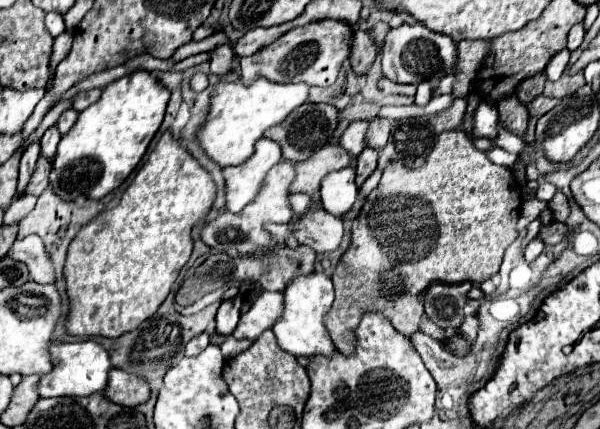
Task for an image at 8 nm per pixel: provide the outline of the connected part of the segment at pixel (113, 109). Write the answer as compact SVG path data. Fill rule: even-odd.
M136 70L102 88L100 100L78 114L76 124L58 144L50 172L54 192L64 200L72 200L80 194L100 200L118 188L138 166L148 144L158 132L168 100L170 90L146 70Z

